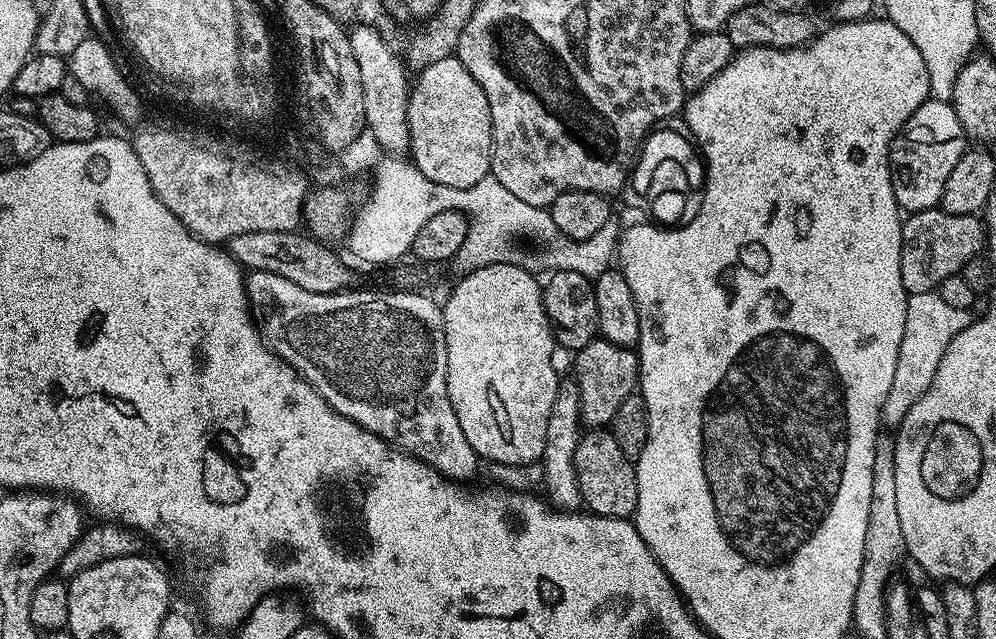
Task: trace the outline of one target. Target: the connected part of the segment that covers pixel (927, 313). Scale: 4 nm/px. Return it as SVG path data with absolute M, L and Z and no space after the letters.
M936 290L909 295L906 302L906 330L902 330L902 346L898 346L898 366L894 366L894 382L890 382L890 394L886 394L886 402L882 402L880 411L883 427L892 430L900 426L910 406L914 406L914 402L926 394L930 382L934 382L934 370L938 370L938 362L942 362L946 346L950 346L950 342L954 342L956 335L966 330L973 319L971 311L945 303Z

